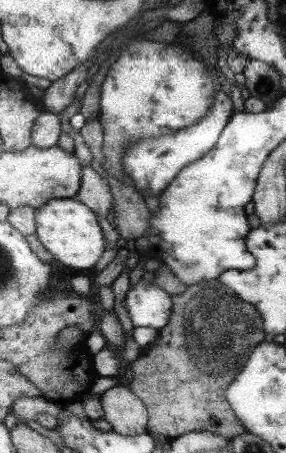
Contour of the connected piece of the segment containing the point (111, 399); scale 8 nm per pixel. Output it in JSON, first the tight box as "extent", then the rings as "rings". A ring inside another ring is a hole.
{"extent":[101,385,147,436],"rings":[[[116,385],[101,395],[105,409],[103,420],[113,425],[113,432],[122,436],[145,434],[147,410],[130,388]]]}

